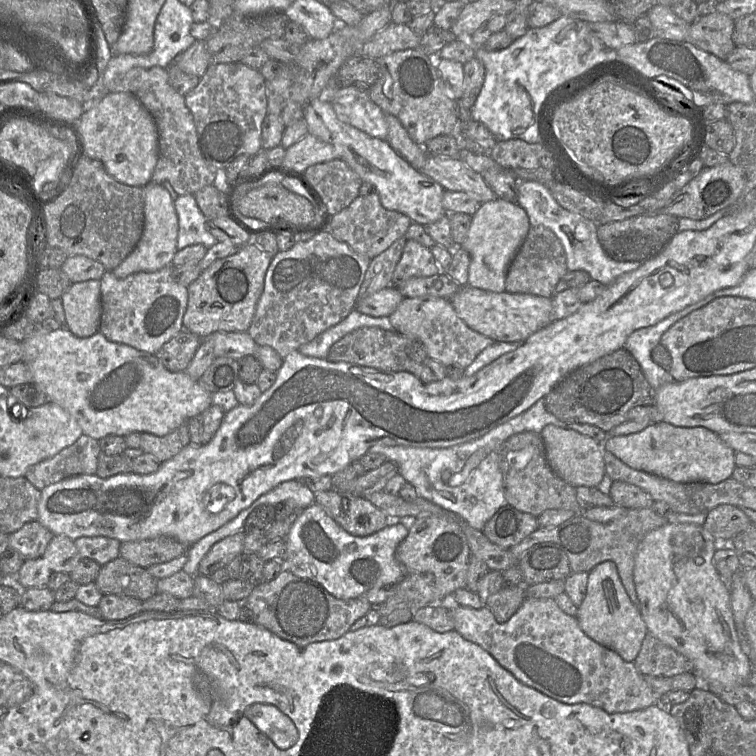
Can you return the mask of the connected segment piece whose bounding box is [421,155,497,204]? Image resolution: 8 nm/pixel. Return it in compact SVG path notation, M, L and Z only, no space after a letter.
M428 155L421 172L445 190L465 192L481 204L497 198L481 174L469 168L457 157Z

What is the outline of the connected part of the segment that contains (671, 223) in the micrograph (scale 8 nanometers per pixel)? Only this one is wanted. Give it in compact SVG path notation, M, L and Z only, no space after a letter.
M666 213L639 215L598 225L597 237L605 253L617 262L641 262L657 256L678 232L678 217Z

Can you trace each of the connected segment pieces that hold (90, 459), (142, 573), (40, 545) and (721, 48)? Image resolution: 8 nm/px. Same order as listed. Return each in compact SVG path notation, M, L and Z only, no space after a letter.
M83 433L75 443L62 449L53 457L30 466L24 477L26 477L37 489L42 490L48 485L57 483L71 476L95 474L100 453L101 448L99 441Z
M118 557L102 565L95 584L103 594L129 596L145 601L157 593L157 582L146 568Z
M38 520L28 522L9 535L9 548L24 560L41 557L54 534Z
M720 12L702 15L691 25L685 41L725 61L736 47L732 39L735 22Z

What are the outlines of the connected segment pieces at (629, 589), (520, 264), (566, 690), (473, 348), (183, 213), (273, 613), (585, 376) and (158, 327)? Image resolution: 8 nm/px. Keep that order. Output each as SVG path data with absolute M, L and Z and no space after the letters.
M652 508L628 509L621 517L609 522L599 523L587 519L583 511L559 526L553 528L538 528L519 544L508 550L519 560L531 547L544 542L559 545L567 555L572 573L589 572L605 561L615 563L622 584L634 606L641 612L641 604L634 584L635 555L640 542L651 531L668 524L667 518L658 515Z
M542 225L532 226L508 267L505 291L552 298L556 285L567 271L565 251L558 237Z
M527 598L523 601L520 608L515 614L513 614L508 621L499 623L492 611L483 606L480 609L474 609L471 607L464 607L455 605L452 602L452 599L446 600L445 603L441 603L441 606L449 608L452 612L452 616L455 623L454 630L458 632L464 639L478 644L484 650L486 650L502 667L508 670L513 676L520 681L522 684L530 686L543 694L559 700L567 704L577 704L577 703L587 703L596 707L600 707L608 713L617 713L617 712L629 712L634 710L640 710L647 708L649 706L660 703L660 696L658 696L646 683L643 678L643 675L638 672L633 662L627 662L621 658L621 656L615 651L600 645L591 638L589 638L583 630L580 628L577 619L573 616L565 614L557 605L554 599L533 599Z
M436 296L404 297L389 316L389 321L396 331L418 338L428 357L446 368L459 366L466 369L487 346L495 342L466 325L456 314L450 300Z
M179 195L174 200L178 217L177 249L202 244L207 249L219 241L206 229L207 218L201 212L194 195Z
M288 569L270 580L256 585L250 595L242 603L246 604L254 614L254 623L269 630L278 637L303 647L310 643L335 640L348 632L351 626L366 615L372 605L364 597L342 600L331 595L320 583L295 576Z
M621 348L569 372L550 390L544 400L546 410L559 420L566 423L594 425L608 433L628 421L627 414L633 405L652 396L653 392L637 360L630 352Z
M173 266L155 272L137 272L117 278L106 271L101 281L101 322L99 331L110 341L129 345L150 354L183 330L183 316L188 303L188 287L174 281Z

